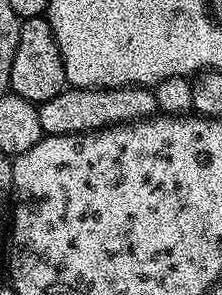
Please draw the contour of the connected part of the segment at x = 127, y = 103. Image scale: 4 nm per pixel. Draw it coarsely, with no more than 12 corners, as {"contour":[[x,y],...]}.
{"contour":[[67,87],[37,105],[45,136],[126,125],[158,112],[153,89]]}

